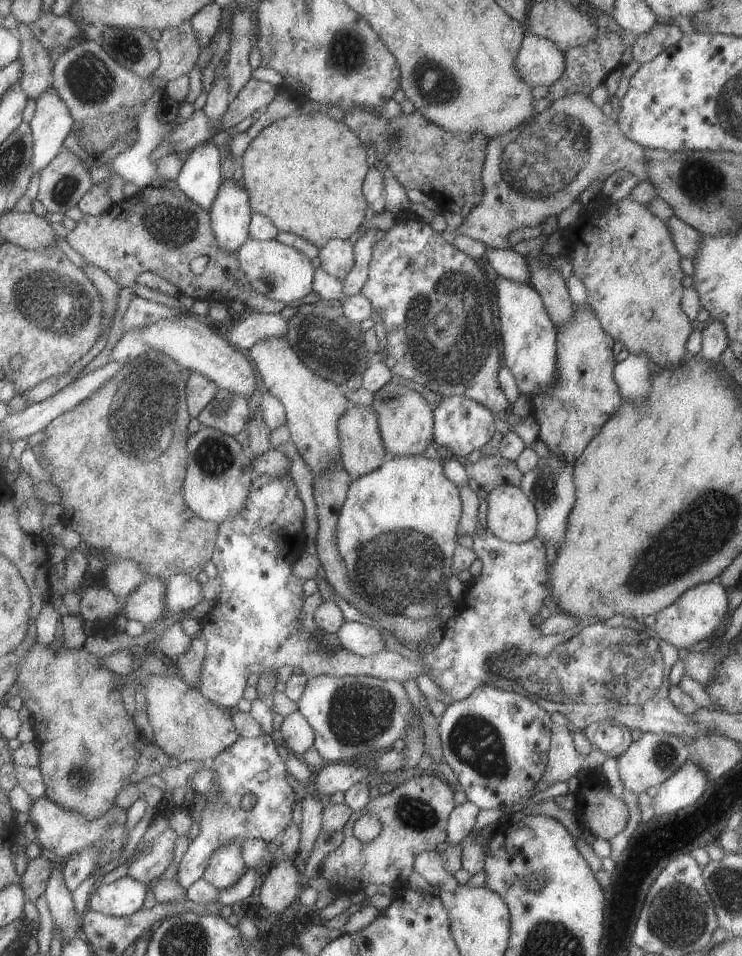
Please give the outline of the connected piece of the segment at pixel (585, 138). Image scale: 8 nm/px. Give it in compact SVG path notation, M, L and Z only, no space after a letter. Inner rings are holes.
M574 93L568 96L564 96L552 102L552 104L541 113L535 113L532 117L524 121L522 125L516 126L515 129L508 130L506 134L500 134L496 138L492 138L487 144L487 155L482 168L482 184L484 184L484 194L482 196L482 202L475 206L467 216L463 217L463 222L458 228L449 227L450 232L454 234L462 234L462 236L469 236L474 240L483 242L488 248L502 248L512 249L513 245L510 243L510 234L516 232L516 230L526 228L536 228L537 226L551 226L555 218L559 216L562 210L565 210L576 200L579 200L580 194L584 194L584 190L594 180L606 180L609 176L612 176L615 172L628 172L628 174L634 174L638 178L638 182L646 181L648 178L646 165L646 158L644 158L644 150L646 148L640 146L637 142L632 142L630 138L626 138L624 133L620 130L619 124L616 120L606 117L602 113L600 107L585 94Z

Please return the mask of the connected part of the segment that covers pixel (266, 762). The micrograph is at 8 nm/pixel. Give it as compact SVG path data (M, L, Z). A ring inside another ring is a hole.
M264 733L254 738L242 737L209 762L216 774L220 796L207 803L200 812L200 832L179 864L177 879L185 889L203 878L210 856L220 846L246 839L260 838L266 842L277 840L293 822L296 795L288 784L286 764L276 751L274 742L269 734ZM247 792L254 794L257 799L252 810L244 810L240 806L240 800Z

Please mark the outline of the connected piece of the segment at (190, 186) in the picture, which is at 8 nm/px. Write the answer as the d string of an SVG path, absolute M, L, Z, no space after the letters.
M213 142L190 150L175 179L177 186L204 210L210 210L222 184L222 152Z

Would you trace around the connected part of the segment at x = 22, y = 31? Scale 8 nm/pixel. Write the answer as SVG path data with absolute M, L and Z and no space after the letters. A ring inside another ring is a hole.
M20 22L16 32L20 39L20 56L22 62L22 90L28 99L37 98L50 89L50 74L52 74L53 60L49 51L34 38L31 26Z

